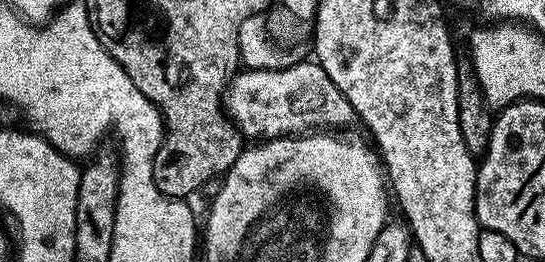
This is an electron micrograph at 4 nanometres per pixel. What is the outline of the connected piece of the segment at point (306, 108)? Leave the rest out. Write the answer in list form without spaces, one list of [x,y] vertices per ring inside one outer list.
[[[293,62],[288,68],[275,70],[238,71],[225,90],[223,107],[242,137],[249,139],[250,136],[253,142],[305,134],[310,131],[309,124],[334,124],[341,128],[355,120],[351,102],[343,98],[343,90],[339,90],[339,86],[327,78],[327,70],[315,62]]]

